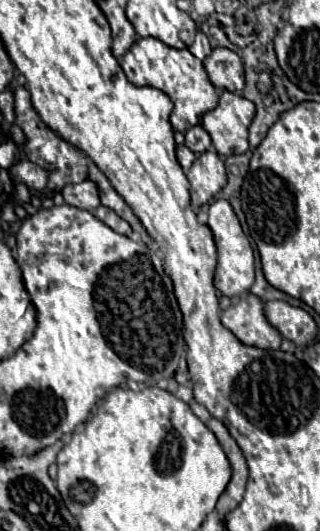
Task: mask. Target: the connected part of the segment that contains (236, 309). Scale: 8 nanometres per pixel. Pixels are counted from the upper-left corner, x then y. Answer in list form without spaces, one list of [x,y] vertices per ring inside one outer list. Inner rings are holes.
[[[244,295],[236,305],[222,311],[222,325],[244,345],[258,349],[280,349],[282,335],[262,317],[264,309],[256,295]]]

